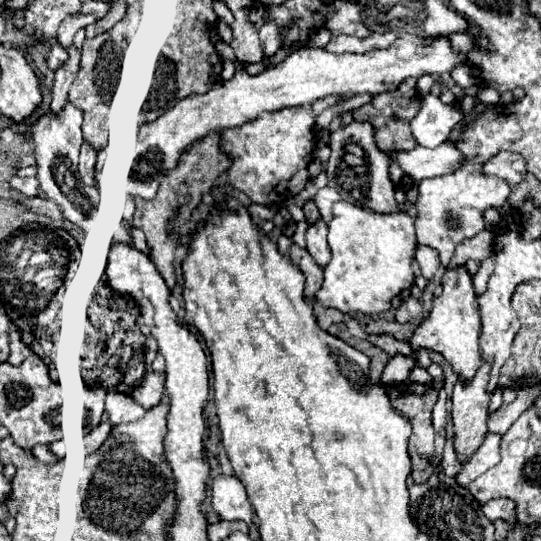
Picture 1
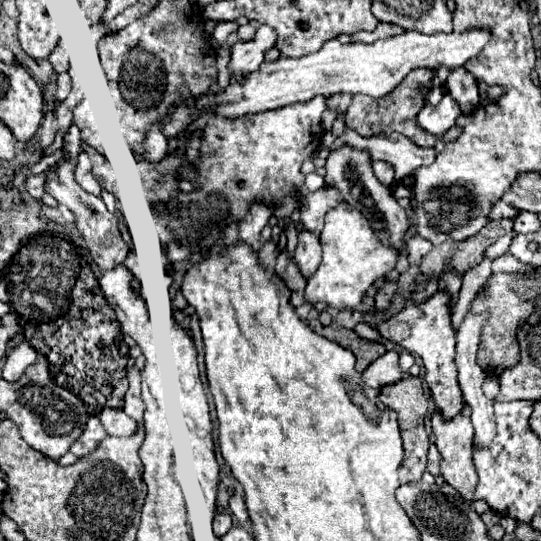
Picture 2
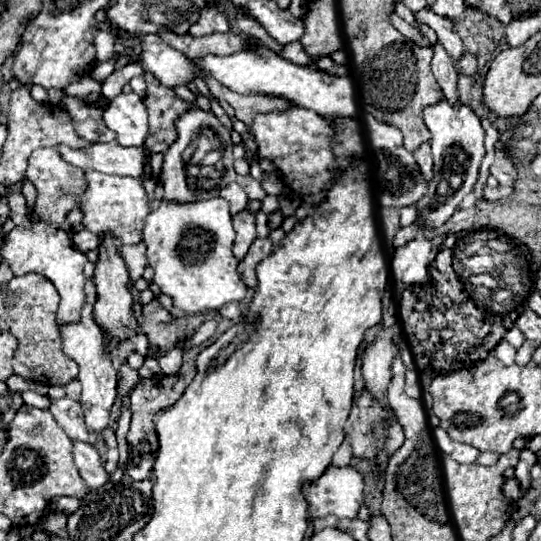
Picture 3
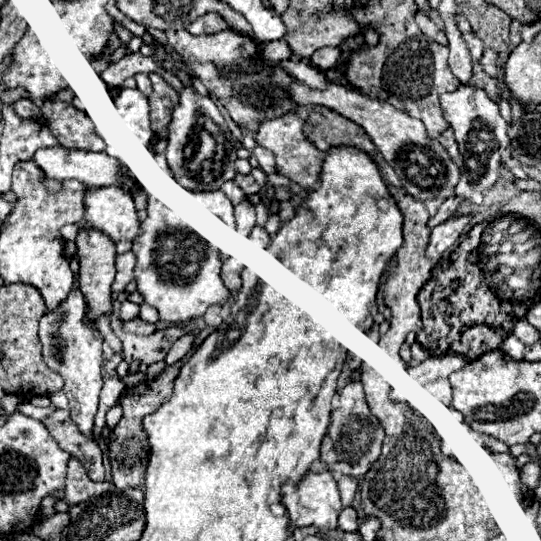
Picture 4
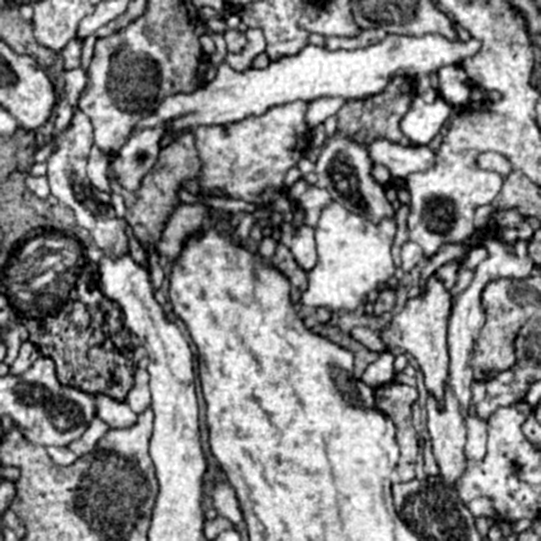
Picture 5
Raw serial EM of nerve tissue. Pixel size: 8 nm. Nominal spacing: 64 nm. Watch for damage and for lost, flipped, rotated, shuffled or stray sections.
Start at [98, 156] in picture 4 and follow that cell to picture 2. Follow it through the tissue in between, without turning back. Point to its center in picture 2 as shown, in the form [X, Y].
[407, 158]

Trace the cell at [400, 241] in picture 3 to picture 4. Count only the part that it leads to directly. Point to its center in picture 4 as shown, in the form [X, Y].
[448, 208]

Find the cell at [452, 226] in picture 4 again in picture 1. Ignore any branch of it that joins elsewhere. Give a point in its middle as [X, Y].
[130, 274]

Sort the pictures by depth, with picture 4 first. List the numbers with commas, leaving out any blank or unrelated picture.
4, 3, 1, 5, 2

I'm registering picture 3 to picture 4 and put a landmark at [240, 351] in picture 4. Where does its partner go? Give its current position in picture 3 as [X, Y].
[256, 343]

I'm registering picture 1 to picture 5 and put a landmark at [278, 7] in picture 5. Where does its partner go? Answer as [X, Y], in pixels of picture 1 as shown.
[288, 8]

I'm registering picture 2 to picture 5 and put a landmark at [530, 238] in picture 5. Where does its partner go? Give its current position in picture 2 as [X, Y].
[540, 234]

